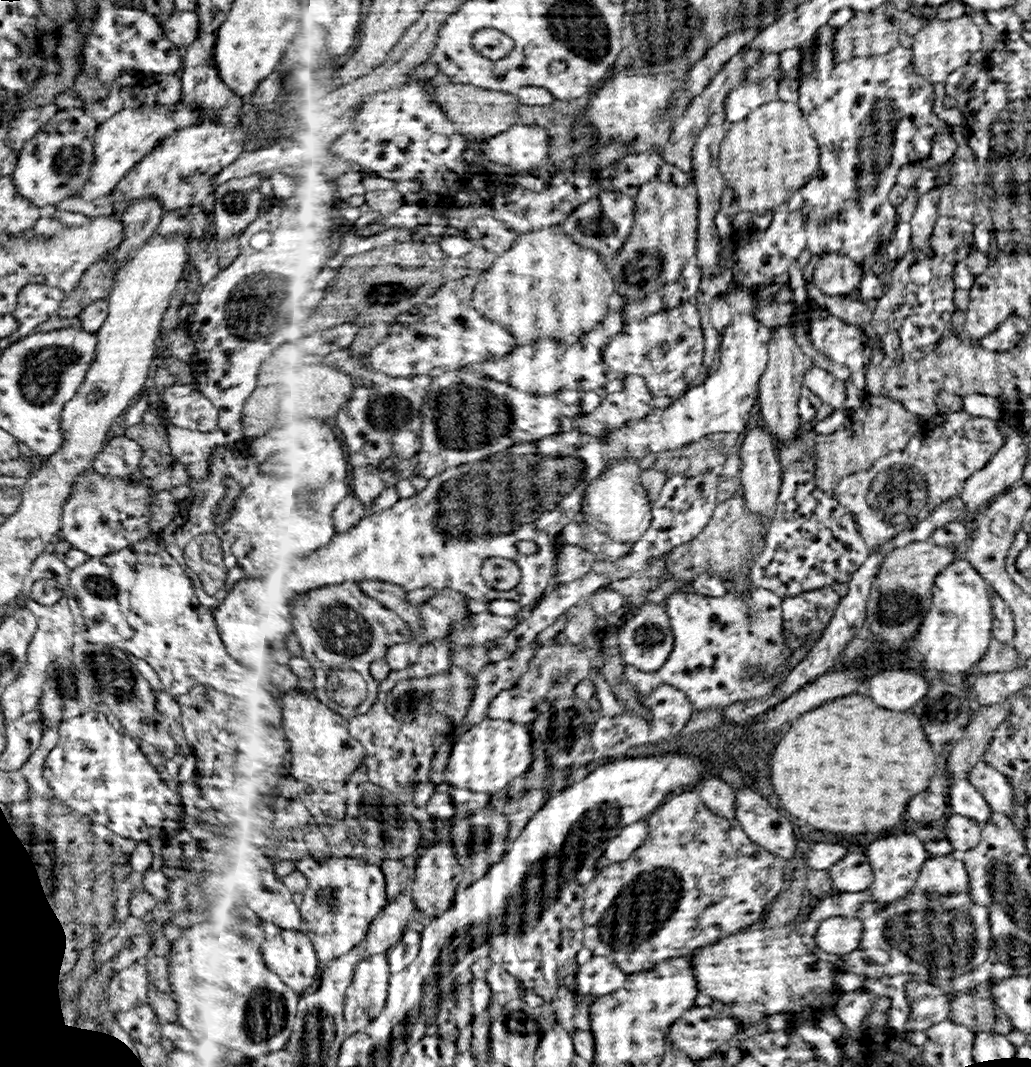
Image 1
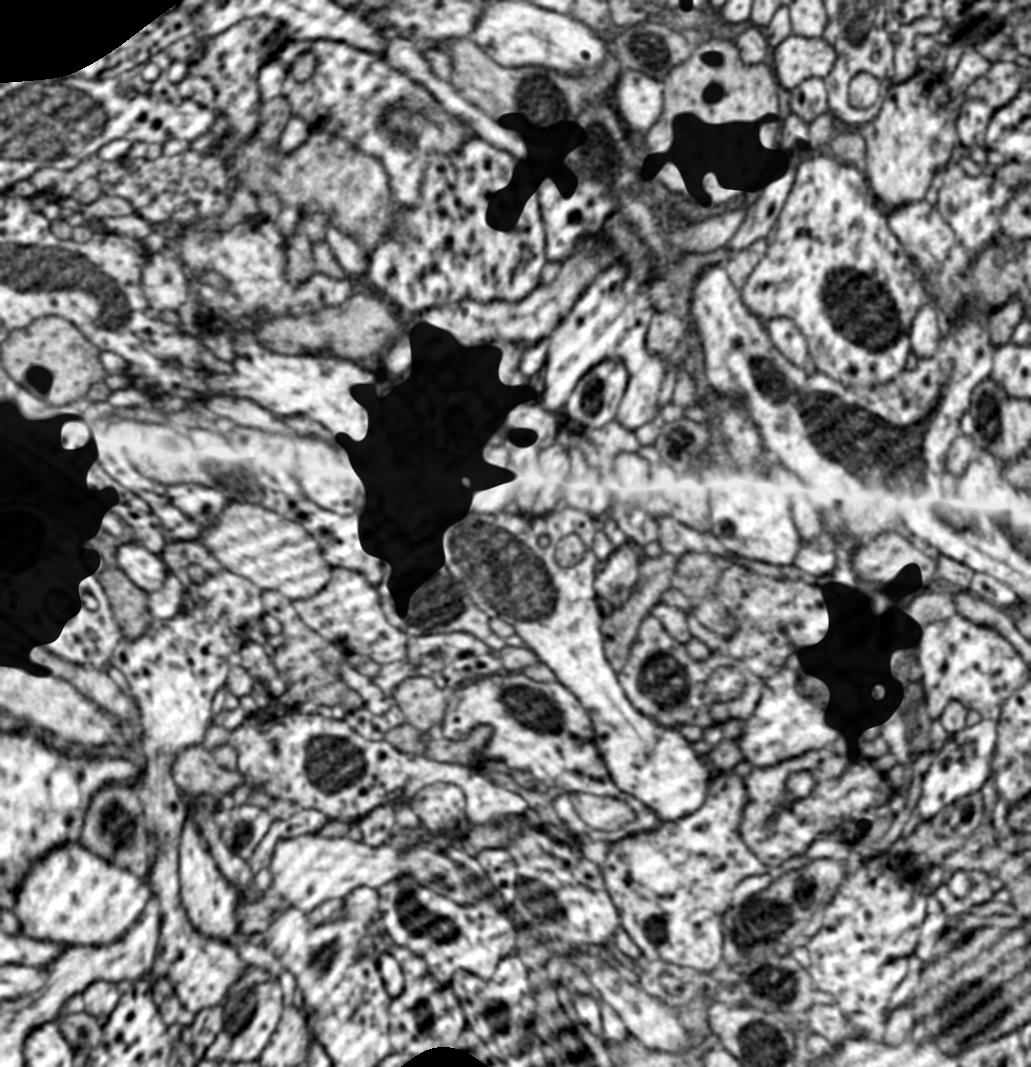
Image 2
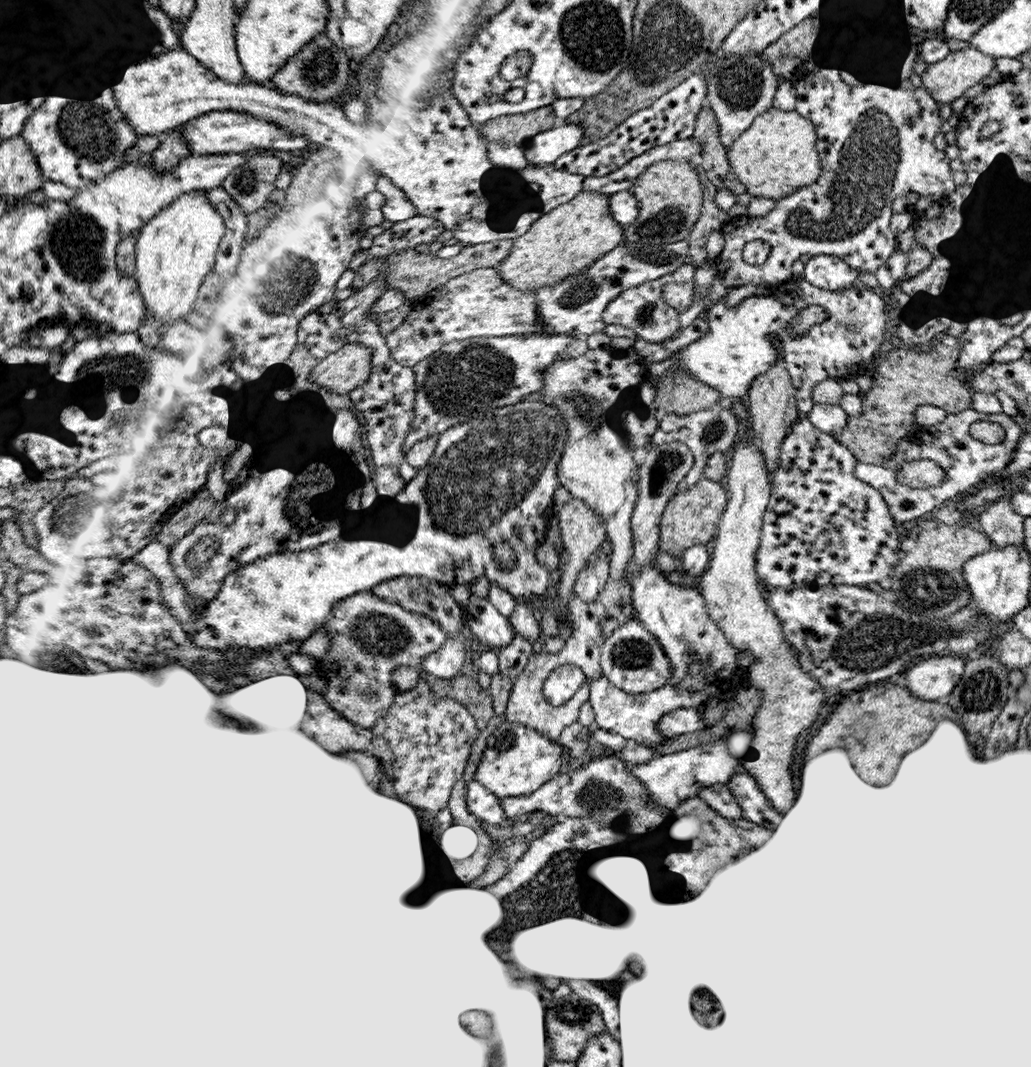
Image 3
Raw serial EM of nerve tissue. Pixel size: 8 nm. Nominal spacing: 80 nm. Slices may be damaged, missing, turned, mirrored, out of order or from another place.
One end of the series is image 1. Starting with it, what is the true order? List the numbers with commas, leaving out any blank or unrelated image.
1, 2, 3

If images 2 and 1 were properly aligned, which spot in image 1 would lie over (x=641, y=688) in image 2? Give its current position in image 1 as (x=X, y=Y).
(x=339, y=605)

